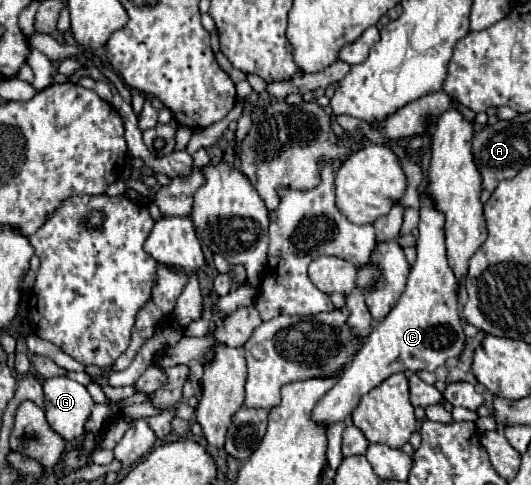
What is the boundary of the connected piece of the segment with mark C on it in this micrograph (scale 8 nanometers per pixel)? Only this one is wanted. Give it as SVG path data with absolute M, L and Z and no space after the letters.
M423 194L417 260L411 268L407 288L403 290L399 302L387 314L387 318L375 324L373 332L369 334L363 348L357 352L351 366L347 366L339 376L339 382L317 402L313 410L315 422L349 422L349 416L359 404L359 398L383 380L387 380L391 374L405 370L435 372L435 368L445 366L449 358L457 358L461 354L465 346L465 334L457 310L457 280L447 264L443 224L443 214L435 210L431 198Z

